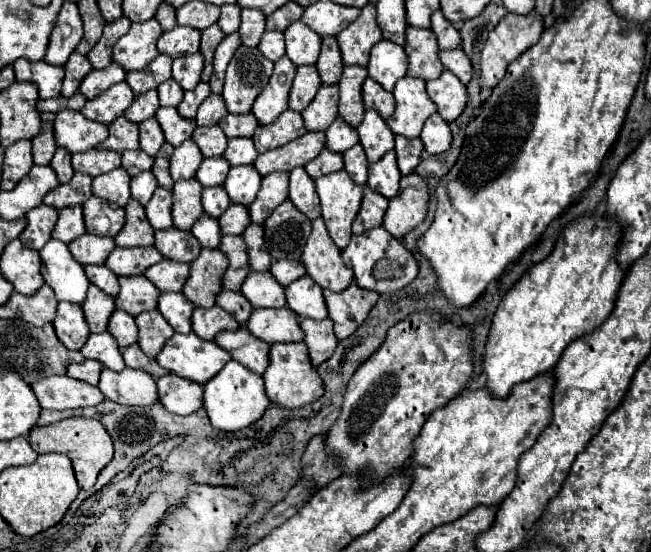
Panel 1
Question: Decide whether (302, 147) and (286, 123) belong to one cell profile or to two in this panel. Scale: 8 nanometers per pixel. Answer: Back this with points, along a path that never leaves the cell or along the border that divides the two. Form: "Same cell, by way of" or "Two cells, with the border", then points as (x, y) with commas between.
Two cells, with the border (259, 154), (282, 147), (286, 143), (291, 143), (298, 139), (298, 137), (302, 137), (307, 131)

